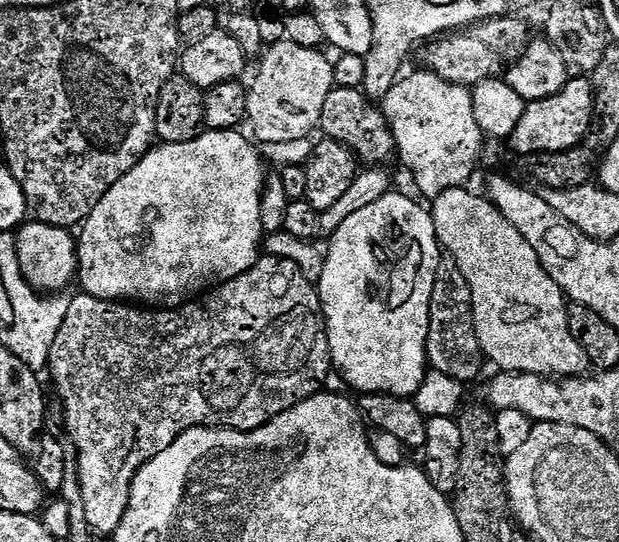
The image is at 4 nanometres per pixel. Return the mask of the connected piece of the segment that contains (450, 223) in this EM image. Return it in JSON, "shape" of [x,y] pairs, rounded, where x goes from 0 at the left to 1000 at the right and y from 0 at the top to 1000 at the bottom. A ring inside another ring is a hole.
{"shape":[[[743,347],[712,354],[695,375],[693,386],[711,456],[738,480],[738,494],[745,494],[745,509],[751,509],[754,518],[761,541],[761,581],[782,662],[821,690],[876,690],[898,701],[940,692],[952,670],[939,635],[932,635],[919,613],[919,557],[910,533],[884,507],[874,480],[868,480],[868,465],[851,459],[842,428],[826,423],[822,406],[816,406],[792,365],[758,352]],[[826,476],[838,483],[851,476],[851,498],[826,498]]]}

